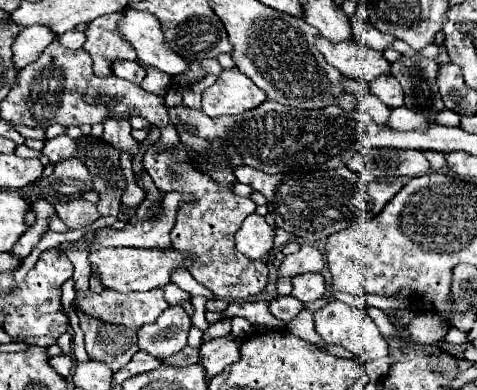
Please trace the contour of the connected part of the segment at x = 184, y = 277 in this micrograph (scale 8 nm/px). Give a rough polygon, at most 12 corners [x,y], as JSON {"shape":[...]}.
{"shape":[[186,269],[174,271],[170,281],[190,297],[212,295]]}

